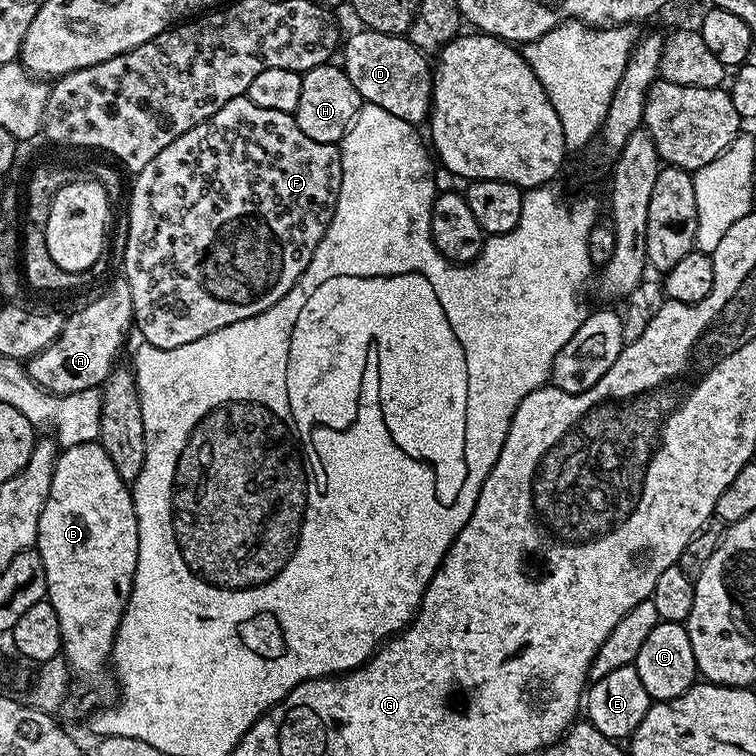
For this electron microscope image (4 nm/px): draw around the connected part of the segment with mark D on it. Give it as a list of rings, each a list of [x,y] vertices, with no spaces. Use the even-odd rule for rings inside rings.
[[[359,30],[342,44],[342,67],[354,82],[364,104],[382,106],[390,114],[417,126],[429,119],[432,111],[433,65],[425,53],[419,52],[409,42],[407,35],[378,33]],[[429,60],[429,64],[428,64]]]

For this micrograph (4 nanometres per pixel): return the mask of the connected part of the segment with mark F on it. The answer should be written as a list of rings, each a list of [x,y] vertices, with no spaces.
[[[243,95],[237,100],[226,102],[226,106],[222,106],[222,110],[218,110],[209,120],[203,120],[186,134],[174,138],[174,142],[170,142],[162,154],[154,157],[141,172],[135,173],[133,180],[136,181],[132,184],[132,201],[128,204],[128,237],[124,240],[122,276],[130,286],[132,318],[135,331],[140,331],[139,339],[155,348],[170,350],[186,346],[186,342],[194,342],[214,330],[222,330],[222,326],[254,318],[274,306],[274,302],[281,300],[291,290],[312,260],[318,242],[322,242],[332,221],[338,190],[342,186],[342,162],[339,147],[326,142],[314,142],[314,138],[302,134],[295,115],[278,110],[262,110],[262,106],[254,106],[254,102]]]

